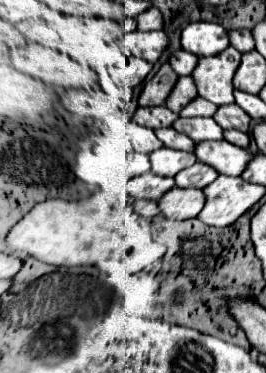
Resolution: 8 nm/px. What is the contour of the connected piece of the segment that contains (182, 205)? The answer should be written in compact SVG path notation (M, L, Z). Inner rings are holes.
M171 188L159 200L159 210L165 218L187 220L195 218L203 208L203 192L199 188Z

